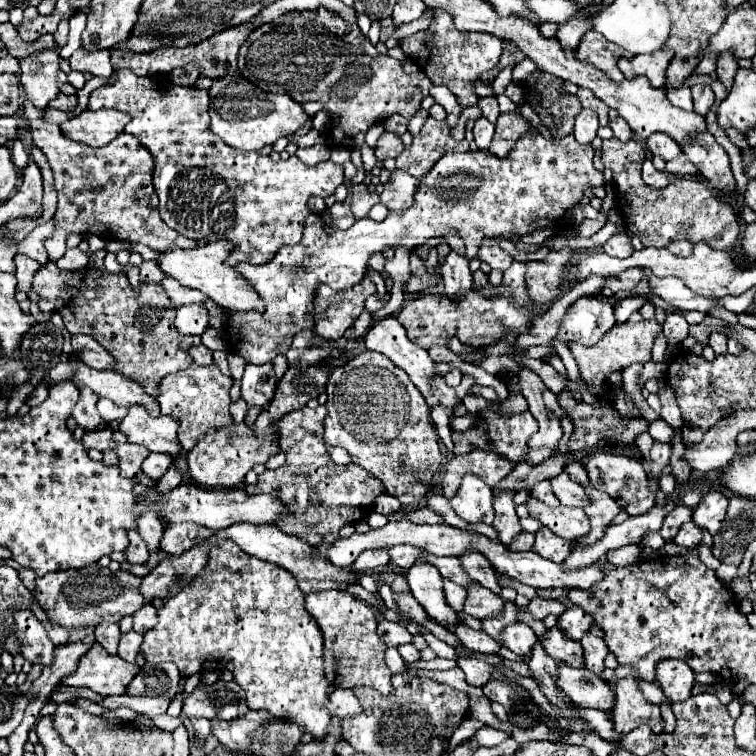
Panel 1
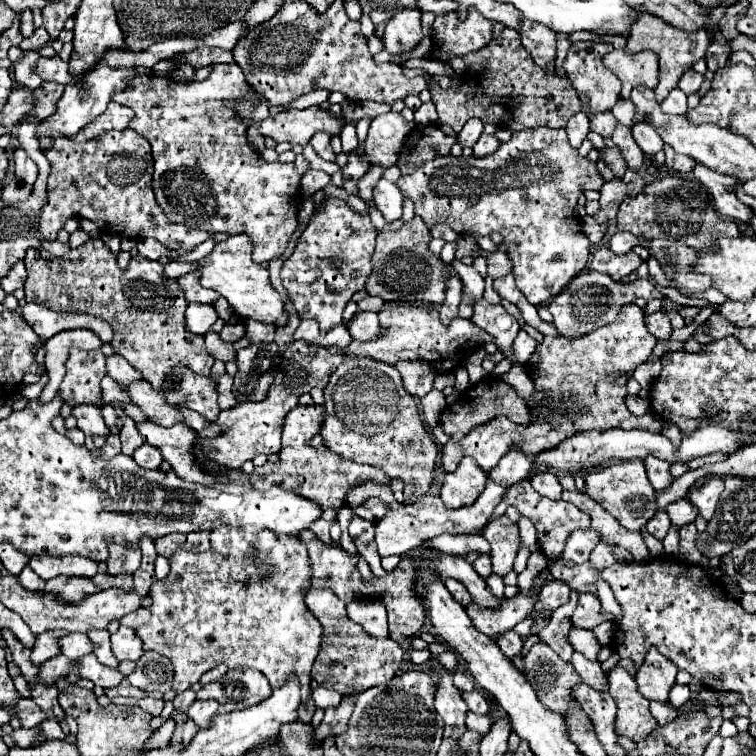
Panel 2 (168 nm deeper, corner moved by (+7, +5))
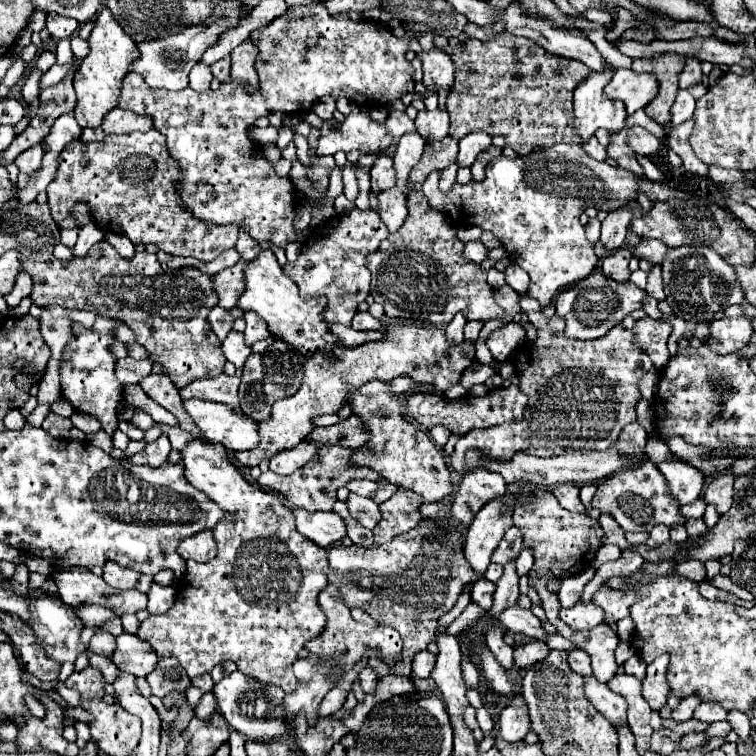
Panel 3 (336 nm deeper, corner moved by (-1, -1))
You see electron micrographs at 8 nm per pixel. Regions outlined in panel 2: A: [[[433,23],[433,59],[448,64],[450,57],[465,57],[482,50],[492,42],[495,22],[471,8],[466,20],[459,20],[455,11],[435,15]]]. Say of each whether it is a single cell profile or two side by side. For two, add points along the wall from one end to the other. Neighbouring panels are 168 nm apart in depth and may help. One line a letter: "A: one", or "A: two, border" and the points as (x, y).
A: one

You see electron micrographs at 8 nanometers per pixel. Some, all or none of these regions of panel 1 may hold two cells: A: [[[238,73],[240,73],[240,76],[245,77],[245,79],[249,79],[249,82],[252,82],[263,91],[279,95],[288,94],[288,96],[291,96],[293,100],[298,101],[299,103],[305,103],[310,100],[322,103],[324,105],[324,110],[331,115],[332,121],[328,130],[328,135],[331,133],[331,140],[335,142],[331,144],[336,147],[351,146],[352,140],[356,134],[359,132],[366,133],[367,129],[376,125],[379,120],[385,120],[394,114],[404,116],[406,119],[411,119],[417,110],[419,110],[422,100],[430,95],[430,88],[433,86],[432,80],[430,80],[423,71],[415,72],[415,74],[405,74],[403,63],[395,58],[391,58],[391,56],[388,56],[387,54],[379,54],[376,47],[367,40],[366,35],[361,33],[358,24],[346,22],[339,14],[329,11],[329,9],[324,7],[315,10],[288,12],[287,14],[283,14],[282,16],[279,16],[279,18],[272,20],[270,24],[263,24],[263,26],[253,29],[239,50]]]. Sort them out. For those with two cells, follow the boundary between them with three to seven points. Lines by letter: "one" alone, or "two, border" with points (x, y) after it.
A: one

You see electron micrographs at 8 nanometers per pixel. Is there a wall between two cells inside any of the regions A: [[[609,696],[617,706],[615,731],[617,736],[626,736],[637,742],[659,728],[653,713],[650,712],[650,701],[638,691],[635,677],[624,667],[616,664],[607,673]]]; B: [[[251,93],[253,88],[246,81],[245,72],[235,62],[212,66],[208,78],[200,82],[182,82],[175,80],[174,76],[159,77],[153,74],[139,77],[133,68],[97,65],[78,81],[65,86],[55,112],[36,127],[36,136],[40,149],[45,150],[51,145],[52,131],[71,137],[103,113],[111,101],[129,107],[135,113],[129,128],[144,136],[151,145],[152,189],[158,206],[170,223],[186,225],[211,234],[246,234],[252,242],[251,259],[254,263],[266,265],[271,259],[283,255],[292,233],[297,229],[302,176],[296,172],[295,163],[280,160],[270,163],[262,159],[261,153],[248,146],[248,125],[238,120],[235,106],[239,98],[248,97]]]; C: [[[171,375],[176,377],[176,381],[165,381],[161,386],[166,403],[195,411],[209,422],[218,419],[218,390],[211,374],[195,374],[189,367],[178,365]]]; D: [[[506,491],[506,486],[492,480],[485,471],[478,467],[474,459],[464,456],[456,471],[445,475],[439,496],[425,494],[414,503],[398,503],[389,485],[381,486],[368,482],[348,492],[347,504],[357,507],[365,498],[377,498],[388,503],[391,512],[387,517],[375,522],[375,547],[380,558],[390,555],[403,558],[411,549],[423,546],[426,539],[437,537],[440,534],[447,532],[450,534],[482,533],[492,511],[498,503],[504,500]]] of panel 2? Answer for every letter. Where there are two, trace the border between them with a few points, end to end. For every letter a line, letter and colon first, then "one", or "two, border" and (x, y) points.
A: one
B: two, border (136, 75), (126, 82), (122, 90), (111, 98), (112, 100)
C: one
D: two, border (488, 475), (480, 494), (467, 506), (448, 508), (439, 496)

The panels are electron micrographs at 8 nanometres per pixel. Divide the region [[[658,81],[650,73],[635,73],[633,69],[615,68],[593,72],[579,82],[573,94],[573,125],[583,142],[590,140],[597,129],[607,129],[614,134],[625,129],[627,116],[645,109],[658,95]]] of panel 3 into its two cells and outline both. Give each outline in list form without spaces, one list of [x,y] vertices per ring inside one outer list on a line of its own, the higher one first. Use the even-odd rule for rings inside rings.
[[[615,68],[611,81],[604,87],[604,94],[610,100],[620,100],[627,116],[645,109],[658,95],[658,81],[650,73],[635,73],[633,69]]]
[[[603,70],[593,72],[585,81],[579,82],[573,94],[573,125],[578,135],[582,137],[583,142],[590,140],[596,133],[597,129],[607,129],[609,133],[614,134],[625,129],[627,118],[626,109],[620,100],[610,100],[604,94],[604,87],[611,81],[613,70]]]

